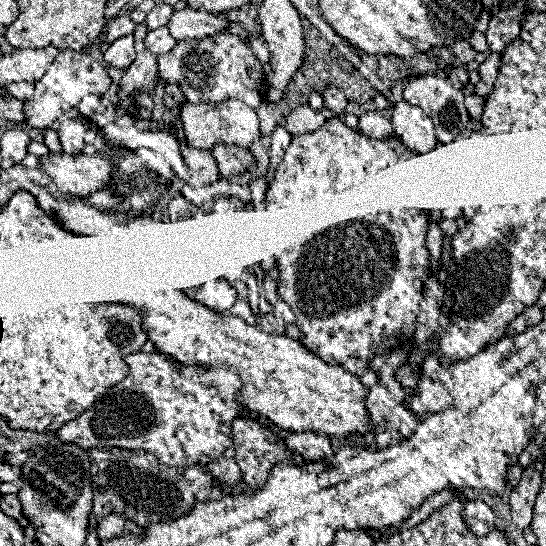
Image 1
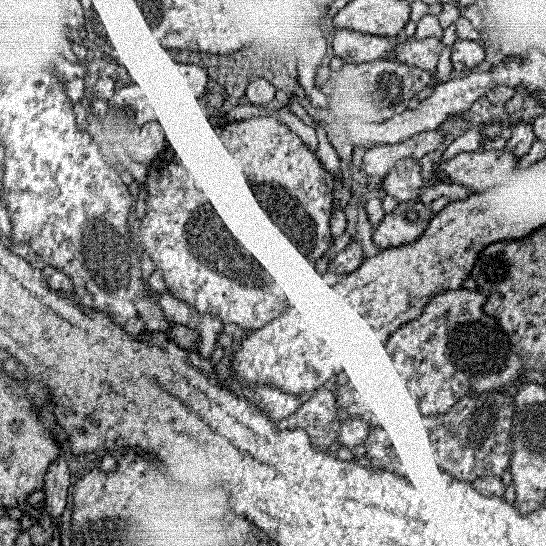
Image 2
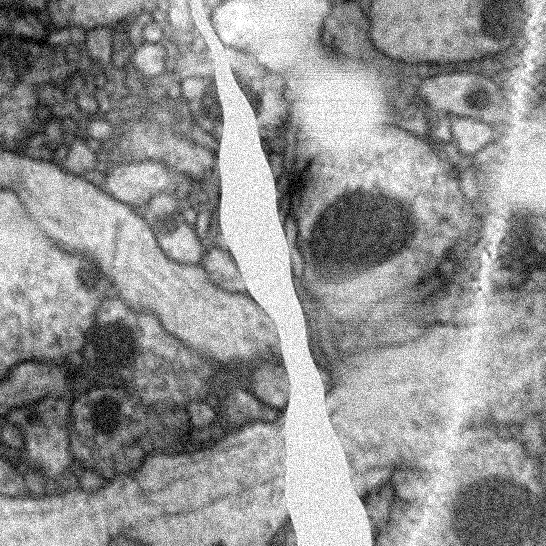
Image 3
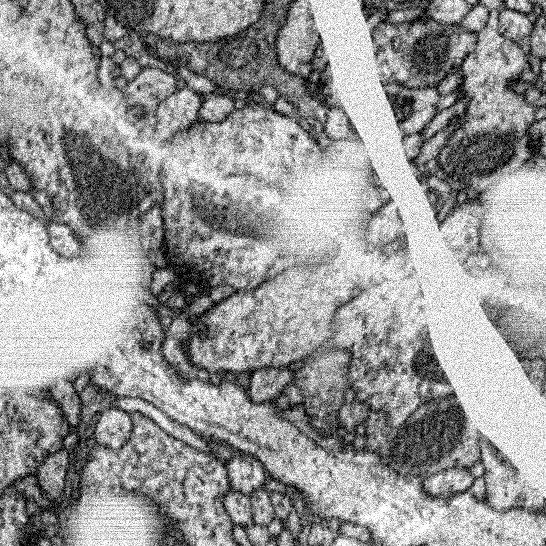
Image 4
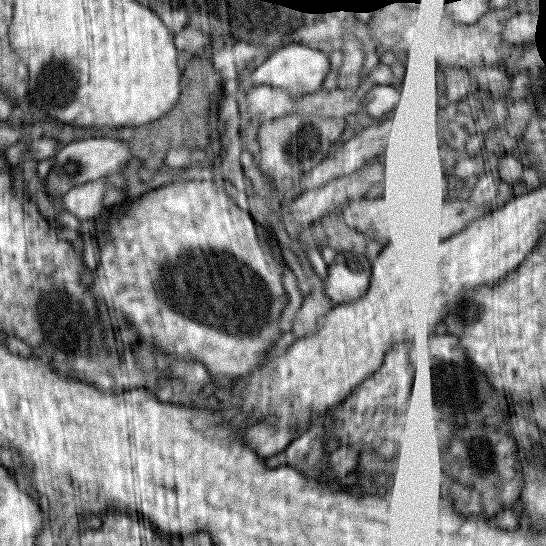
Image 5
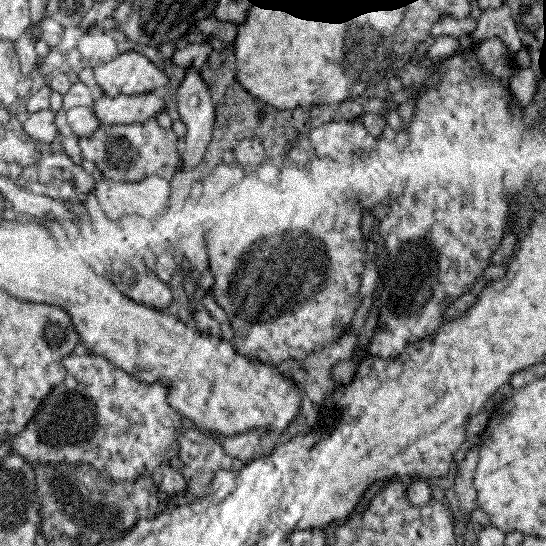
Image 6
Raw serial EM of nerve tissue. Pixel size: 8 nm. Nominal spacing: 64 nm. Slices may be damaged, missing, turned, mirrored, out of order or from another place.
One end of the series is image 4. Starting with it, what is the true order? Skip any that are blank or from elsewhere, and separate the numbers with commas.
4, 1, 6, 2, 5, 3

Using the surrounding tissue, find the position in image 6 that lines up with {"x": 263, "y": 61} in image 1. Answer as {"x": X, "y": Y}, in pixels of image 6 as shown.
{"x": 180, "y": 134}

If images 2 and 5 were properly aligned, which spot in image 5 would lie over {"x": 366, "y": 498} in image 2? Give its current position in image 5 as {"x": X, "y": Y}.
{"x": 356, "y": 529}

